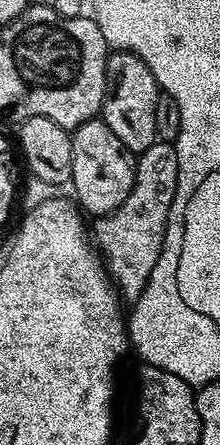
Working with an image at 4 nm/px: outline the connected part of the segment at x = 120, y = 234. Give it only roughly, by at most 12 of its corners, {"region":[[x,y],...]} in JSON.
{"region":[[177,148],[136,155],[131,196],[91,238],[125,300],[143,292],[165,243]]}

